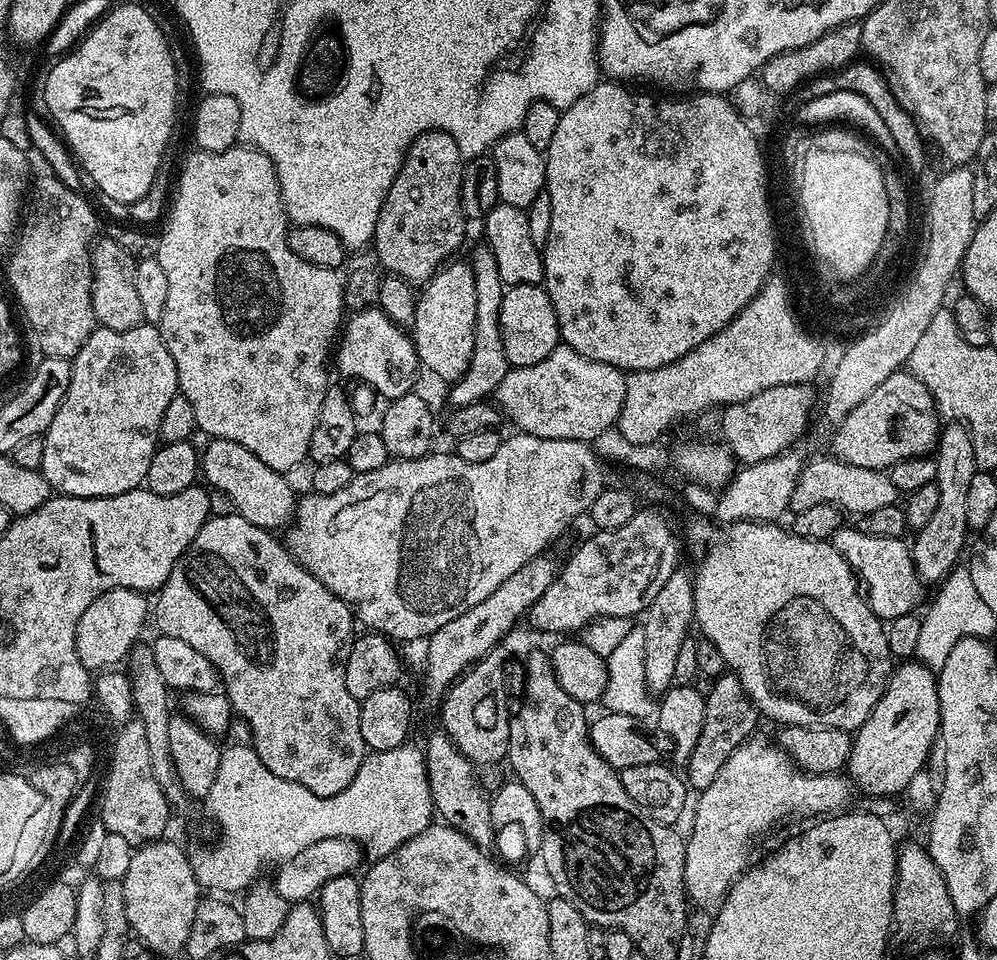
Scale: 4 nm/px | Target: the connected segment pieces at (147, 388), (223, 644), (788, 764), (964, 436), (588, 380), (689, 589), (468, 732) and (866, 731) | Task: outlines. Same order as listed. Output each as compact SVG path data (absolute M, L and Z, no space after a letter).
M143 323L134 330L122 330L121 332L97 327L96 331L90 334L90 338L86 338L86 342L78 350L78 354L71 357L70 361L69 389L66 390L61 404L57 406L57 412L54 414L49 428L43 432L44 449L39 472L46 478L49 489L66 496L117 496L141 487L146 481L146 470L150 470L150 458L154 458L157 447L161 443L162 414L166 410L170 398L177 396L180 386L174 358L170 358L170 350L166 350L166 342L162 342L159 327Z
M239 514L212 516L202 526L202 530L198 530L198 538L190 542L182 558L178 558L174 570L170 570L170 578L166 578L166 582L158 590L157 596L160 597L154 600L154 620L156 616L156 624L160 627L159 635L182 638L182 642L194 646L198 654L210 658L210 662L220 675L222 691L232 703L233 713L248 723L248 728L252 731L251 747L255 748L258 758L262 758L266 770L278 774L278 778L298 782L298 786L306 786L306 790L319 796L333 796L346 790L346 786L354 782L354 774L358 774L366 755L362 738L360 701L354 698L354 694L350 694L350 690L346 690L346 658L350 654L350 646L354 639L354 631L352 632L354 613L345 600L339 600L325 584L318 582L318 578L307 572L287 547L281 541L279 544L272 536L275 535L269 529L254 526Z
M749 738L740 745L738 750L734 750L734 754L730 754L730 758L726 758L726 766L722 766L722 770L718 770L718 774L714 777L714 782L710 782L710 786L706 786L699 793L700 801L696 804L696 817L692 820L692 833L687 833L686 843L684 845L684 891L691 903L696 904L700 908L712 908L711 910L719 909L720 903L724 900L724 895L727 894L732 883L738 879L743 872L748 871L750 861L753 859L752 851L756 848L756 839L759 836L764 836L779 820L784 820L787 816L816 816L812 818L824 818L829 814L839 814L849 807L848 804L852 800L852 792L854 788L851 783L843 775L833 774L831 776L813 776L803 772L801 768L796 767L792 760L783 750L775 743L772 744L768 740L756 740L757 738Z
M948 422L943 425L934 452L936 461L935 483L938 486L938 507L930 517L930 522L915 533L916 541L911 541L912 560L916 563L916 571L921 577L933 576L936 582L953 571L956 559L964 548L964 535L970 532L968 526L968 494L970 481L977 472L974 442L967 427L960 422Z
M562 342L534 366L509 367L506 378L502 378L502 382L496 387L494 404L507 419L509 416L517 424L520 432L529 432L531 436L551 440L596 442L611 424L613 427L619 421L625 398L626 376L621 369L586 358L578 354L578 350Z
M678 566L670 578L666 578L666 586L658 590L658 598L650 602L642 616L642 627L645 632L645 682L652 694L663 694L673 687L674 670L676 669L678 654L685 639L689 637L688 627L694 624L696 611L694 610L693 573Z
M497 654L483 656L477 664L472 665L459 680L452 683L451 688L444 693L440 708L440 720L443 732L454 742L454 746L465 758L477 766L494 764L503 761L508 754L508 739L510 738L510 708L508 712L508 684L504 681L504 660Z
M919 662L901 663L893 671L887 690L865 718L864 725L855 729L852 738L846 772L859 791L861 788L872 796L903 793L914 774L926 768L932 743L937 743L940 731L936 677L933 669Z

